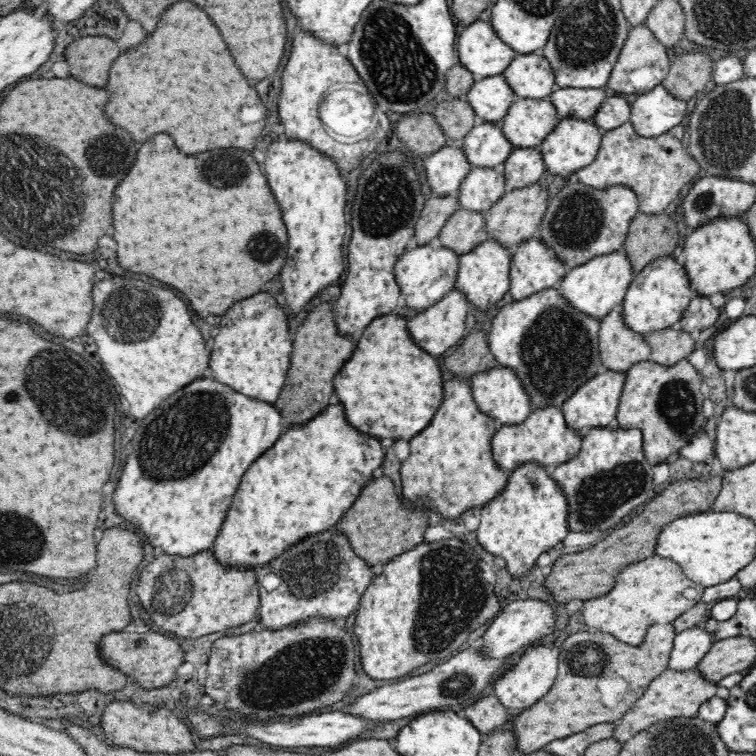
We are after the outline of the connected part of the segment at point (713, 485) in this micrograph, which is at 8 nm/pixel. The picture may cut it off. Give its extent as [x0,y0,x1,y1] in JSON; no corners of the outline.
[545,476,723,604]

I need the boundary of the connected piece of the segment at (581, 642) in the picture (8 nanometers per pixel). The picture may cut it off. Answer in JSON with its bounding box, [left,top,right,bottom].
[513,623,677,754]

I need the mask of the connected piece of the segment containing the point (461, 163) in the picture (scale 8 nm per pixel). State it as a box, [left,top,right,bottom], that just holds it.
[421,144,472,196]

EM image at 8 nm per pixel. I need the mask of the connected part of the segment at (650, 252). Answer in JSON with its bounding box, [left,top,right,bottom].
[624,214,678,274]

